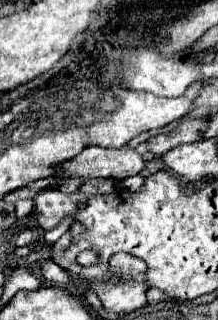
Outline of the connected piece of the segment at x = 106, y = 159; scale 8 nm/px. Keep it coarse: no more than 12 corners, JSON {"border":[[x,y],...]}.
{"border":[[89,146],[57,168],[55,178],[139,174],[137,150]]}

